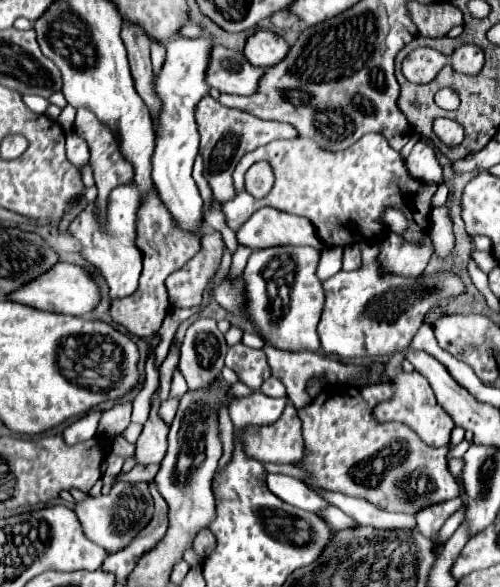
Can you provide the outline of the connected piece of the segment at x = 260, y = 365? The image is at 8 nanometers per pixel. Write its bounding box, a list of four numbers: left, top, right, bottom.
[225,344,271,390]

